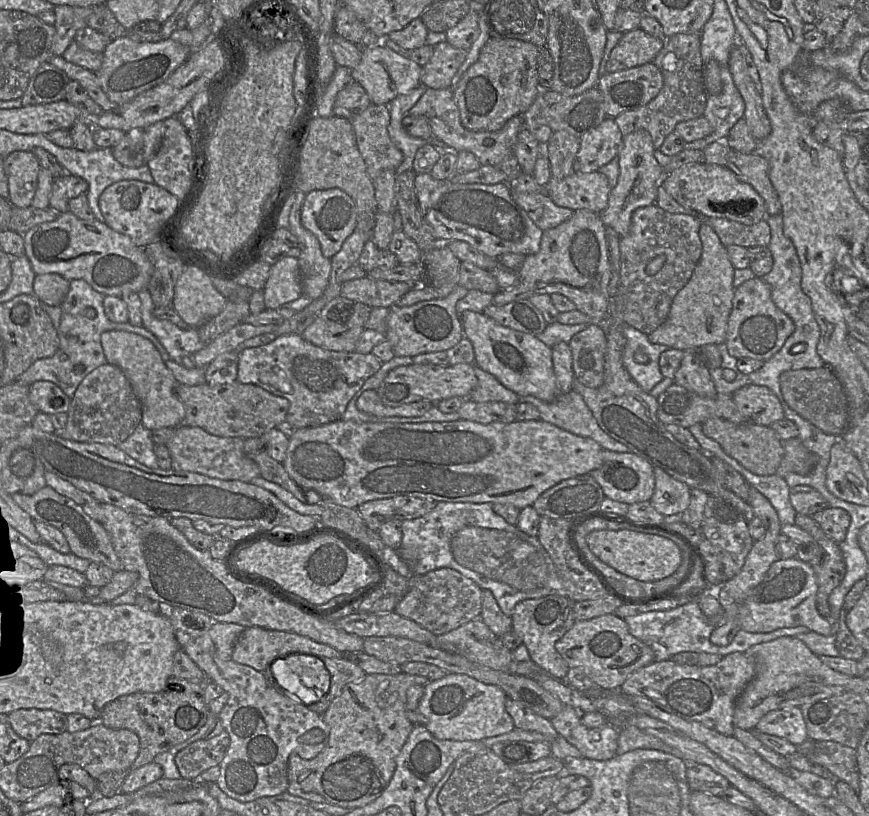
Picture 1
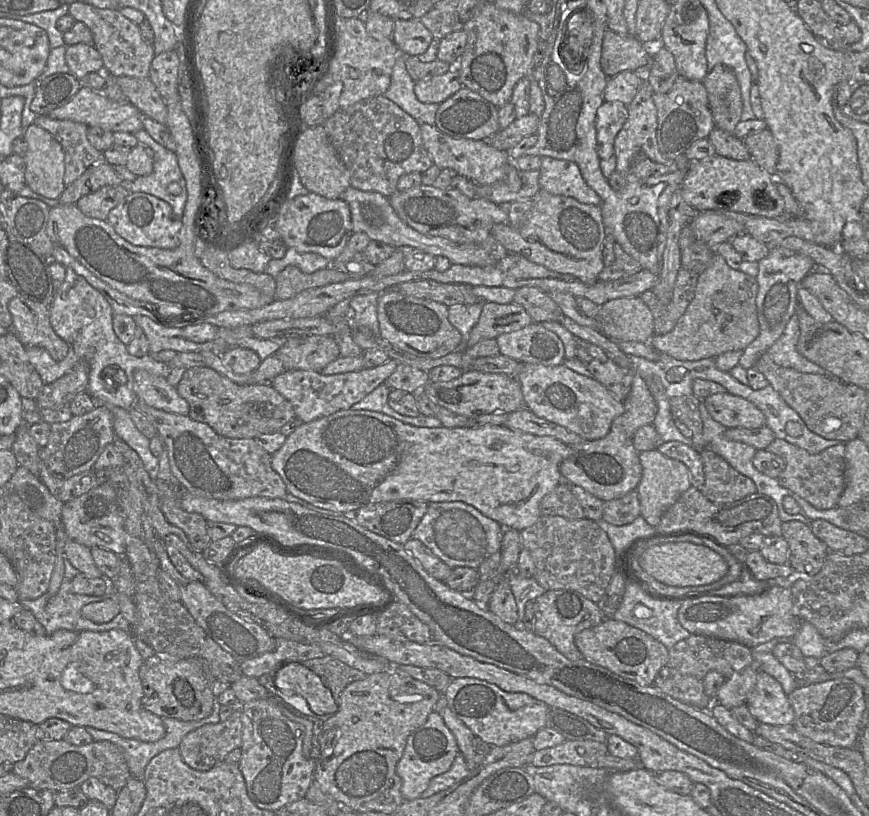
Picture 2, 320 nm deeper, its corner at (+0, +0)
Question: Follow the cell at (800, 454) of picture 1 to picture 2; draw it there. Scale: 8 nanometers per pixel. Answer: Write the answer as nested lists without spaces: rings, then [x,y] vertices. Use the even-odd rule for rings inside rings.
[[[775,438],[766,451],[780,456],[784,463],[784,470],[777,477],[778,483],[798,494],[819,510],[827,510],[838,505],[838,501],[846,485],[845,443],[826,448],[817,454],[810,454],[806,450]]]

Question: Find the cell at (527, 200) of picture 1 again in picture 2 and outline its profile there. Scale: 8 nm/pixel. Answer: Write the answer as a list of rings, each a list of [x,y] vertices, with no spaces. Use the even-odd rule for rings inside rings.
[[[420,124],[425,150],[440,170],[450,169],[454,174],[464,176],[475,184],[489,185],[505,179],[511,160],[508,153],[494,148],[487,140],[453,138],[441,132],[435,125]]]

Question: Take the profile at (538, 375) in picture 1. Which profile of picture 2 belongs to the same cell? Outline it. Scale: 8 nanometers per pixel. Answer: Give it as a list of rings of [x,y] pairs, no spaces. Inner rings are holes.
[[[522,363],[516,378],[521,384],[525,407],[586,440],[604,438],[613,420],[625,410],[624,401],[617,400],[599,381],[581,375],[564,364],[544,366]]]

